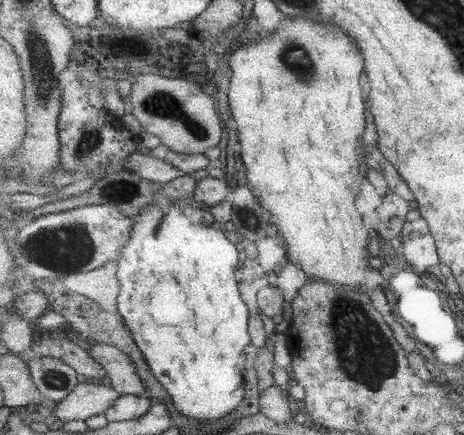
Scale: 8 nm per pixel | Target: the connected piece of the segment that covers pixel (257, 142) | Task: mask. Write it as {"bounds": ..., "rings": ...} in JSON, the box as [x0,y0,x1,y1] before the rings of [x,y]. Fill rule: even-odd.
{"bounds":[229,18,373,294],"rings":[[[293,18],[282,22],[285,24],[285,30],[279,29],[277,32],[271,32],[269,36],[263,39],[255,39],[255,43],[251,42],[237,47],[231,58],[231,66],[235,70],[233,82],[231,82],[231,92],[229,92],[229,107],[231,112],[235,114],[237,122],[239,122],[240,143],[242,144],[242,160],[245,167],[248,187],[255,193],[257,200],[261,206],[268,210],[274,219],[274,223],[278,228],[278,232],[284,238],[284,242],[288,247],[287,263],[298,264],[304,270],[308,280],[312,278],[322,278],[325,282],[332,284],[340,284],[340,286],[348,286],[349,288],[358,288],[360,292],[371,294],[373,286],[367,283],[367,272],[369,268],[369,250],[371,241],[369,232],[363,228],[363,216],[357,210],[355,202],[357,202],[357,194],[359,189],[357,176],[359,176],[359,151],[364,151],[364,142],[362,138],[367,130],[367,122],[365,122],[365,102],[361,98],[361,76],[363,76],[363,68],[365,68],[365,60],[363,54],[359,50],[359,46],[355,44],[355,40],[351,36],[347,36],[341,28],[335,28],[331,24],[317,24],[305,18]]]}

